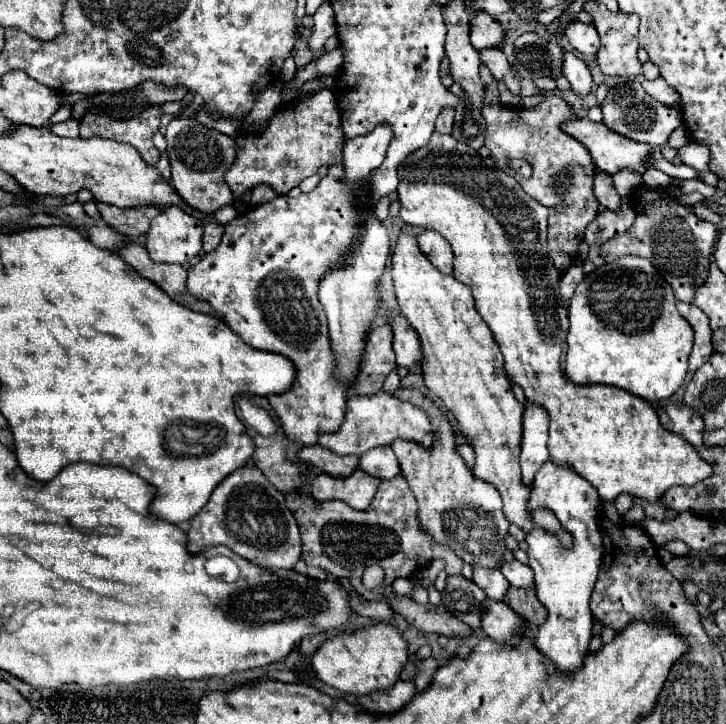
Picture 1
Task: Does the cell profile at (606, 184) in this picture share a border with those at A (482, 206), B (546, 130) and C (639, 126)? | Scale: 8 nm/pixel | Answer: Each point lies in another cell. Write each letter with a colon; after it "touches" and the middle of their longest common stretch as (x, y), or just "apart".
A: apart
B: touches (593, 189)
C: apart

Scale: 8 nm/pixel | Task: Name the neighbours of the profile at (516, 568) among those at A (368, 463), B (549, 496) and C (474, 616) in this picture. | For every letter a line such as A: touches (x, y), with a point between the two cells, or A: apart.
A: apart
B: touches (533, 573)
C: apart

